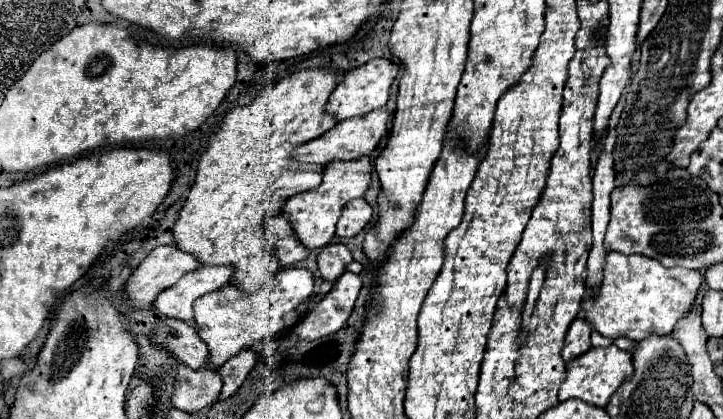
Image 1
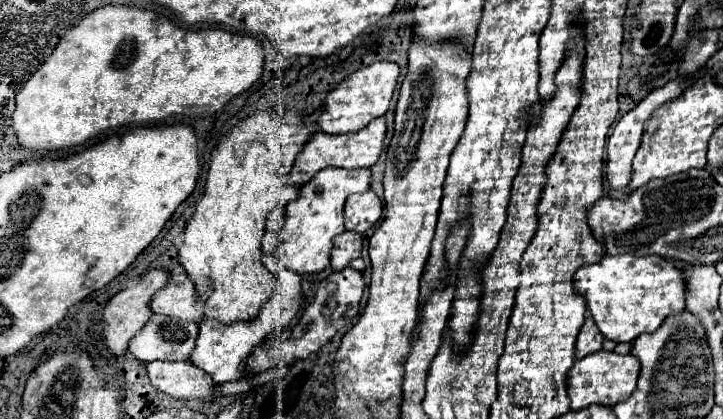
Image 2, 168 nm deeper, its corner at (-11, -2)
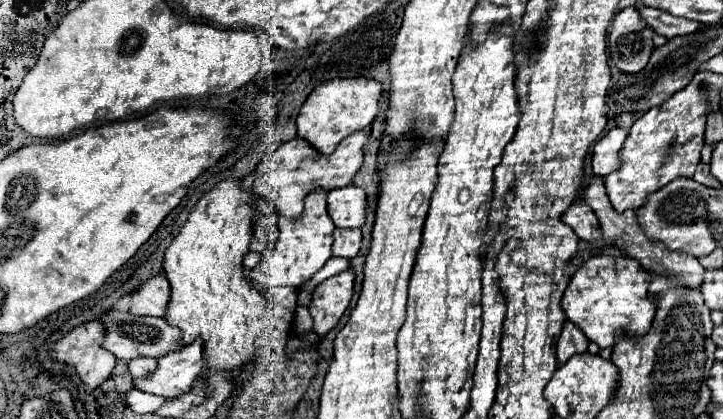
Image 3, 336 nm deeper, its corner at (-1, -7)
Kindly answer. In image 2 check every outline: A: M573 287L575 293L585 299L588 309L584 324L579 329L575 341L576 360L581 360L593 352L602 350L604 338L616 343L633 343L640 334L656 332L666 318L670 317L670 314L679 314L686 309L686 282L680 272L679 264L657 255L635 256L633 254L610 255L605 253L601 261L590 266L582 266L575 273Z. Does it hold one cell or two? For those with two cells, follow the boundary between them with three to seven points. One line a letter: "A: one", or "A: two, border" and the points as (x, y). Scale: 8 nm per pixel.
A: two, border (588, 310), (594, 324), (604, 337)

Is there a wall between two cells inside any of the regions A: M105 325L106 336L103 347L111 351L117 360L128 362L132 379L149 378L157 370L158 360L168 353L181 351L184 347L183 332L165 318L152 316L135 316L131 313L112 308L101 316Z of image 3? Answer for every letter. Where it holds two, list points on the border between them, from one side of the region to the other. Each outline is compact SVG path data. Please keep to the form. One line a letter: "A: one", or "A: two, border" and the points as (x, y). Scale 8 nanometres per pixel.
A: two, border (157, 360), (151, 357), (137, 357), (128, 362)

